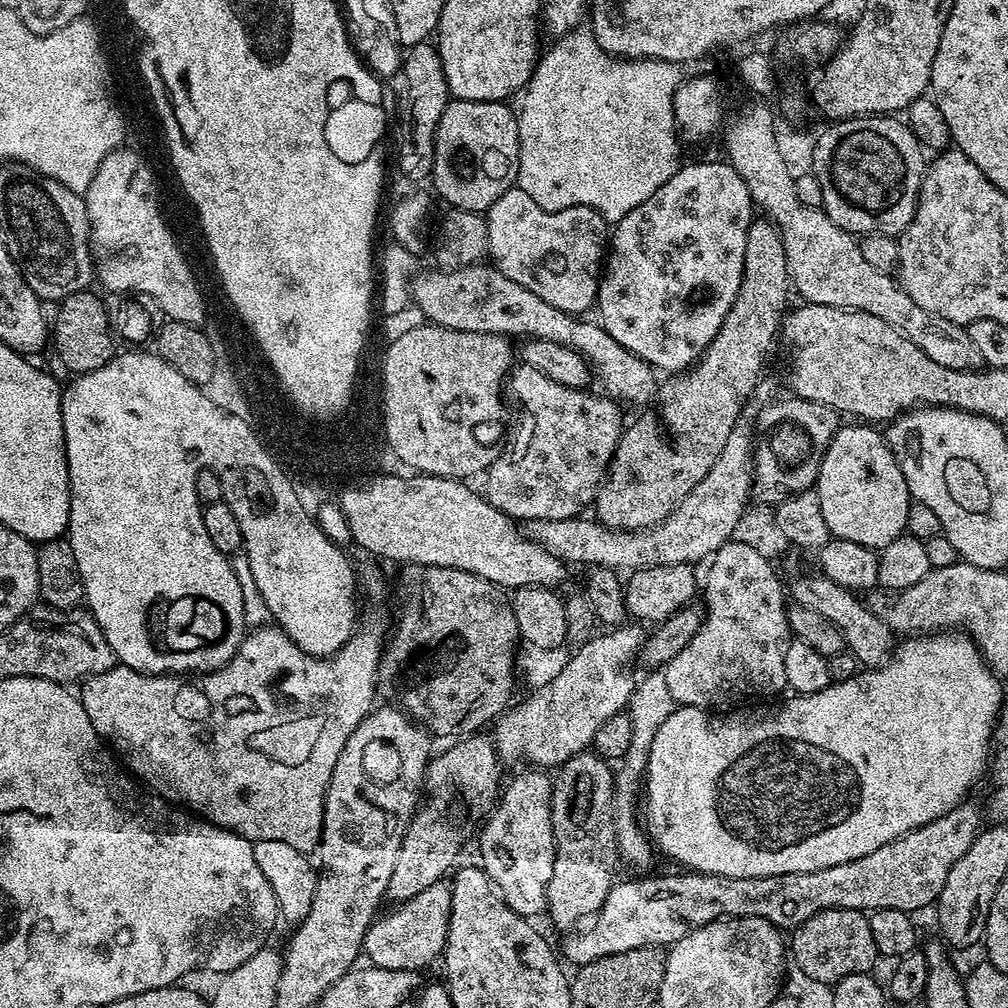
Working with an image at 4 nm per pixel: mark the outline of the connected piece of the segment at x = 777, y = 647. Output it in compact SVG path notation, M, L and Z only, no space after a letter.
M731 541L715 552L708 565L708 581L702 584L702 602L706 607L702 626L686 647L678 650L678 654L674 654L671 662L662 669L670 694L677 705L686 708L728 710L735 705L732 704L735 700L744 700L747 696L772 696L775 692L785 691L788 679L784 650L790 643L789 605L784 604L786 584L772 569L773 561L762 557L751 546Z

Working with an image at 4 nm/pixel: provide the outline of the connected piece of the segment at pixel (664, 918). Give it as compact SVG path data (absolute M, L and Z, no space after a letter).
M972 802L959 804L954 810L942 814L942 818L934 818L934 822L926 822L926 826L910 830L902 838L886 846L878 846L878 850L874 850L874 854L866 854L866 858L854 858L854 862L842 862L842 866L826 866L826 870L758 878L707 876L704 872L688 870L683 873L685 876L648 876L645 880L620 880L613 884L600 911L591 921L593 924L585 932L565 938L563 959L568 959L573 966L581 966L606 955L638 947L671 946L686 938L686 934L715 920L726 920L729 916L762 918L775 928L794 930L802 922L814 918L814 914L831 908L889 908L909 914L916 914L919 908L931 909L942 894L942 886L946 886L946 877L950 875L954 862L958 862L958 858L962 858L962 854L970 850L974 838L982 831L980 816L982 820L981 809L979 812Z

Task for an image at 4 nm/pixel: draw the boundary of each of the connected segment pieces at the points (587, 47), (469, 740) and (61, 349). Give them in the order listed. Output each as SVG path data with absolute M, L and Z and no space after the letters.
M584 26L567 32L553 44L556 45L539 57L523 93L524 101L518 107L518 186L542 210L592 208L609 225L615 226L682 167L682 140L674 118L674 94L682 83L681 65L665 60L625 60L612 56L598 46L592 31Z
M484 735L457 739L449 743L452 745L445 752L437 751L429 760L424 775L426 795L402 838L398 862L394 862L394 874L390 874L389 901L409 900L414 894L422 894L422 890L434 886L434 882L445 879L457 867L456 859L468 836L468 820L483 821L496 807L502 791L502 761L496 754L493 737Z
M92 290L75 292L59 301L57 308L60 309L56 312L56 320L54 316L50 324L50 340L54 348L56 344L56 356L62 367L69 368L72 374L93 372L117 355L117 341L108 324L105 301L100 296L96 297Z

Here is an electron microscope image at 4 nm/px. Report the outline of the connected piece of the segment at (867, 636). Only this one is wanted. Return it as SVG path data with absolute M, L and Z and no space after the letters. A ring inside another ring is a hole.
M815 574L816 576L800 576L793 584L790 584L790 596L795 603L810 610L818 610L822 618L834 622L834 626L842 634L844 646L847 651L856 657L864 666L879 666L889 659L894 652L894 633L891 626L885 621L883 615L871 612L863 604L857 593L849 588L838 586L829 576ZM793 596L793 597L792 597Z

